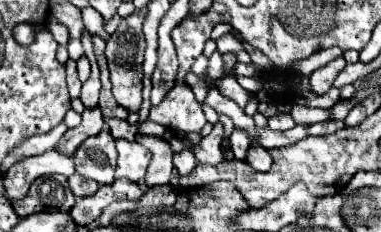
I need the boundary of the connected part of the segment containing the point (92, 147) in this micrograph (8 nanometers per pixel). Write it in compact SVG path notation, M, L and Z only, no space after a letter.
M105 126L97 136L87 138L81 144L81 150L73 154L73 160L75 160L75 170L81 176L97 180L99 184L111 184L115 174L117 150L115 150L115 140L109 134L109 128Z

